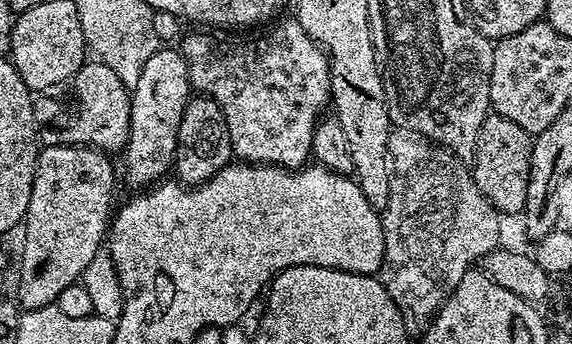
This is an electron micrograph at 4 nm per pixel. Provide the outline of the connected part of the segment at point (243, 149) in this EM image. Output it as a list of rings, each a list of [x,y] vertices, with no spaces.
[[[296,19],[282,21],[279,25],[274,25],[271,29],[266,29],[263,33],[258,33],[255,37],[217,37],[214,31],[198,31],[202,33],[190,33],[181,38],[180,52],[183,59],[188,63],[188,75],[190,76],[191,90],[199,94],[208,96],[215,101],[222,109],[224,119],[228,123],[228,135],[230,136],[230,147],[233,156],[242,163],[257,163],[260,165],[281,165],[283,169],[293,169],[295,171],[303,168],[312,157],[312,139],[314,129],[323,116],[322,108],[331,104],[330,100],[330,58],[325,49],[313,41],[300,27]]]

